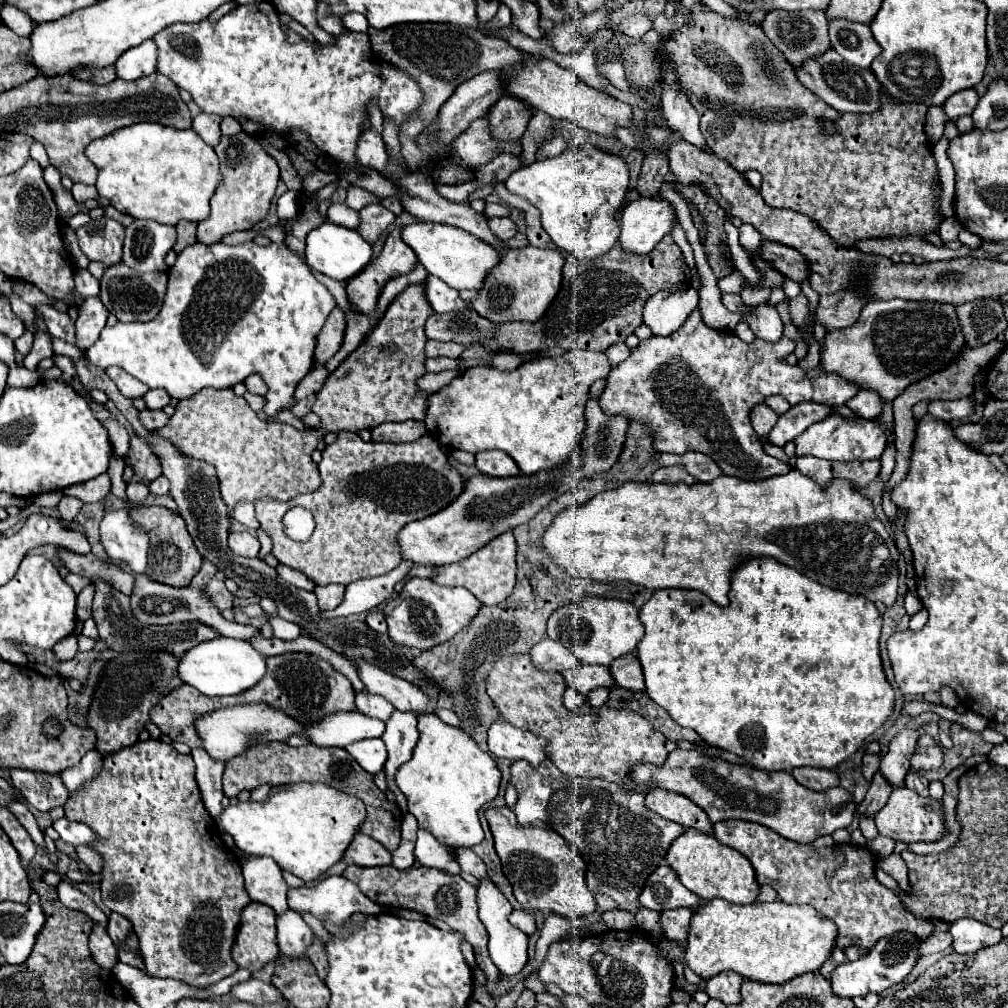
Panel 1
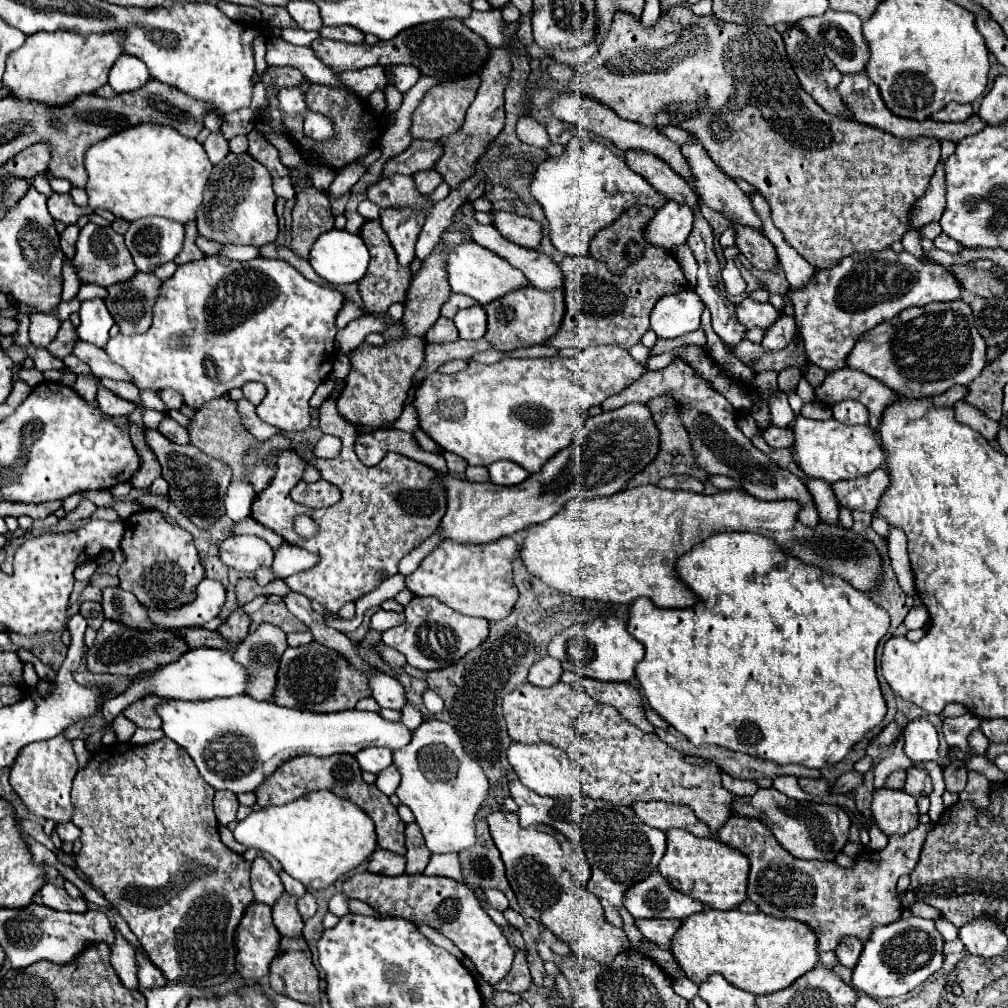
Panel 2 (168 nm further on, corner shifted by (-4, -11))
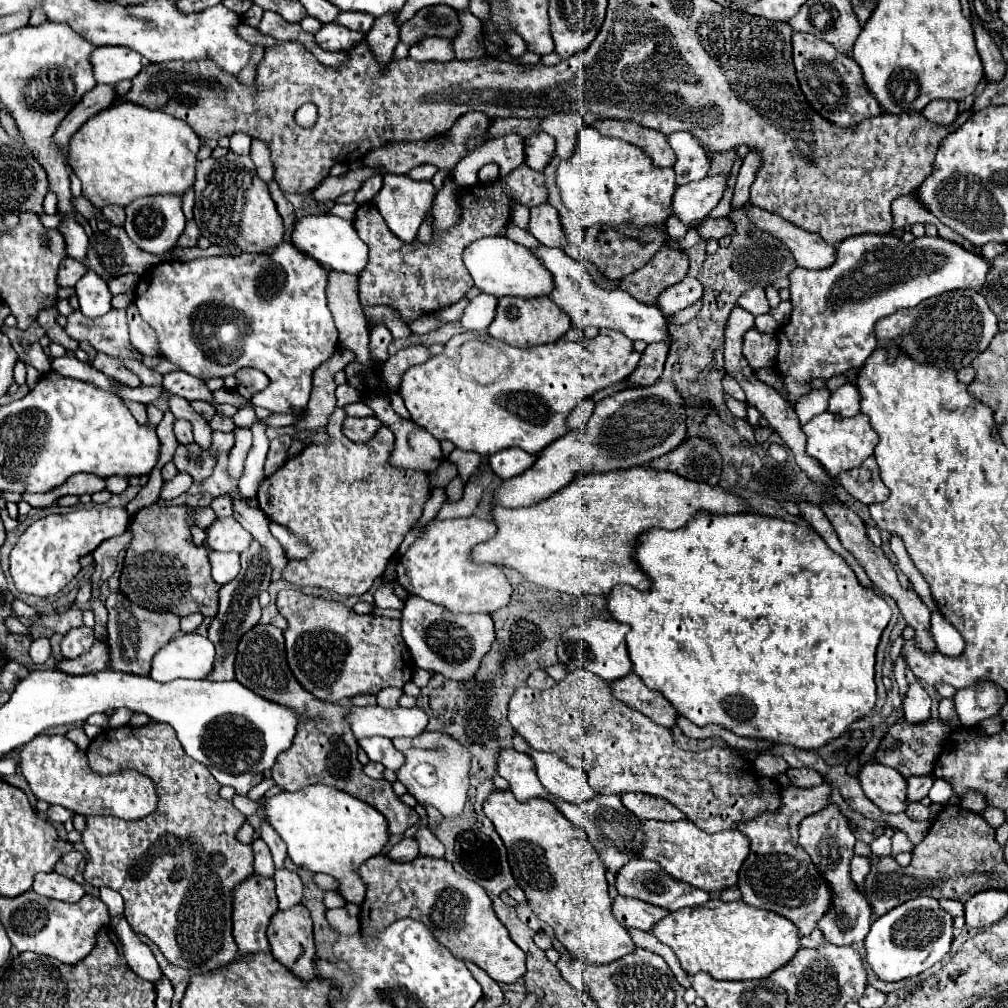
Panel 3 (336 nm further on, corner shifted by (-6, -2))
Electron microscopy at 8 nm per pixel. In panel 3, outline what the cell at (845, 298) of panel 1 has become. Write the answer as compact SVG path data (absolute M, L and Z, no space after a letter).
M860 234L840 242L836 246L836 260L832 266L822 270L806 270L794 268L788 274L790 280L790 298L792 298L792 316L786 326L782 326L776 334L778 338L778 364L776 370L784 376L784 384L790 392L790 402L794 404L802 394L810 392L808 382L812 378L832 378L844 374L850 368L862 366L870 352L878 346L874 336L874 324L900 310L918 306L922 300L932 296L940 296L950 290L980 290L990 268L990 260L984 256L976 256L966 252L964 248L944 240L944 238L930 238L922 236L914 242L906 244L894 234Z

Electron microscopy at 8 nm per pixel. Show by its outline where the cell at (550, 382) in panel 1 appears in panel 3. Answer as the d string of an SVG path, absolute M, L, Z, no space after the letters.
M602 328L592 340L558 340L554 344L532 348L514 348L497 340L494 341L494 346L490 346L488 342L470 340L470 332L464 332L446 342L442 354L432 356L418 368L410 368L406 376L402 376L400 394L412 420L438 440L450 440L456 448L478 452L480 456L492 456L504 448L522 448L524 452L536 456L540 450L544 450L548 444L570 430L568 416L581 401L594 396L606 386L624 382L636 370L640 358L642 354L634 350L632 340L622 336L622 332L614 332L610 328Z

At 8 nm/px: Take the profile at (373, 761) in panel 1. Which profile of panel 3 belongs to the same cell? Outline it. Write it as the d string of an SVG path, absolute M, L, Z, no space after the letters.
M372 736L372 738L362 738L358 740L362 750L368 754L372 762L380 762L390 770L398 770L402 766L402 754L392 746L388 738L382 736Z

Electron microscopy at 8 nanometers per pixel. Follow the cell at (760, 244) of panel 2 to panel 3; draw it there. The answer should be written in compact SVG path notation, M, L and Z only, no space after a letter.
M706 218L702 222L696 224L700 228L700 236L710 240L710 238L724 238L724 236L732 236L734 234L734 222L730 218L718 218L718 220L712 220L712 218Z

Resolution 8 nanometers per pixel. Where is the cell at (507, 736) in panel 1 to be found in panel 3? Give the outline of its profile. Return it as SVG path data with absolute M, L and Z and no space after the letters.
M528 748L526 754L534 760L538 778L550 794L554 794L566 802L574 802L574 804L586 802L596 794L588 784L586 772L564 762L560 754L540 752L534 748Z

